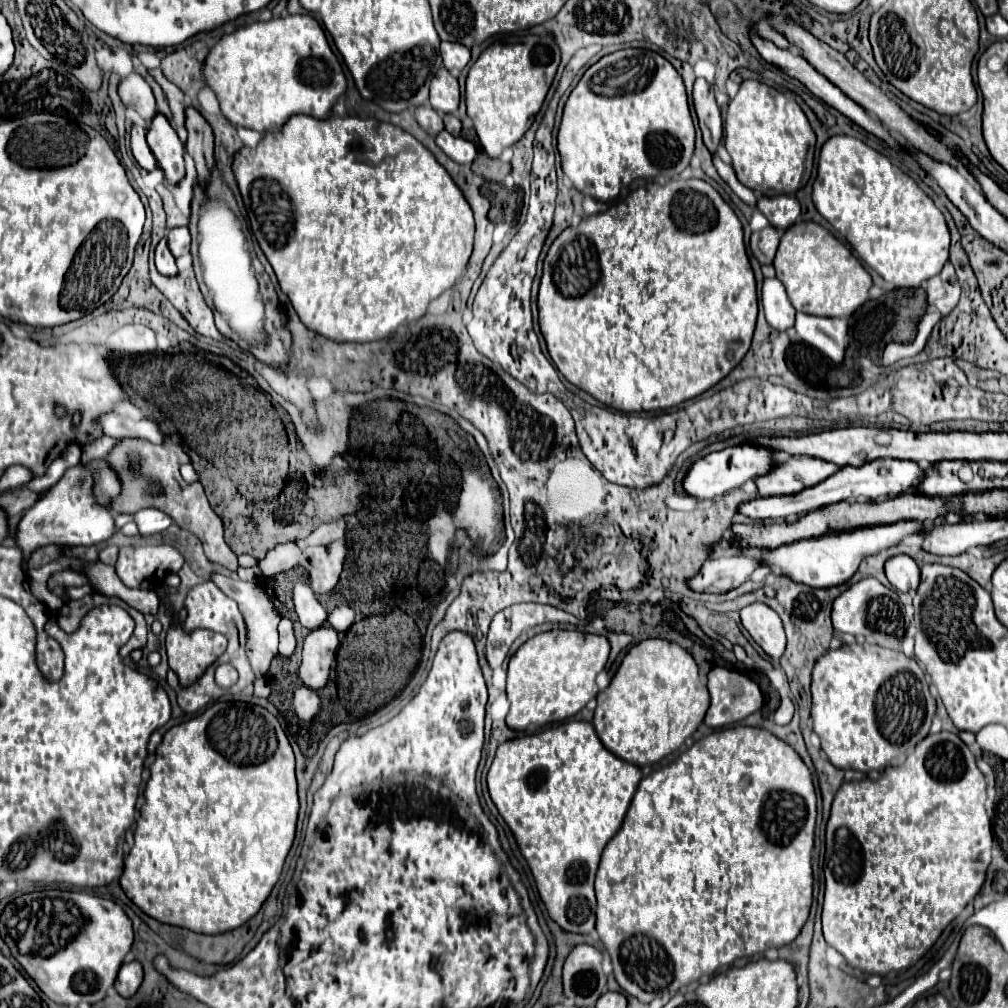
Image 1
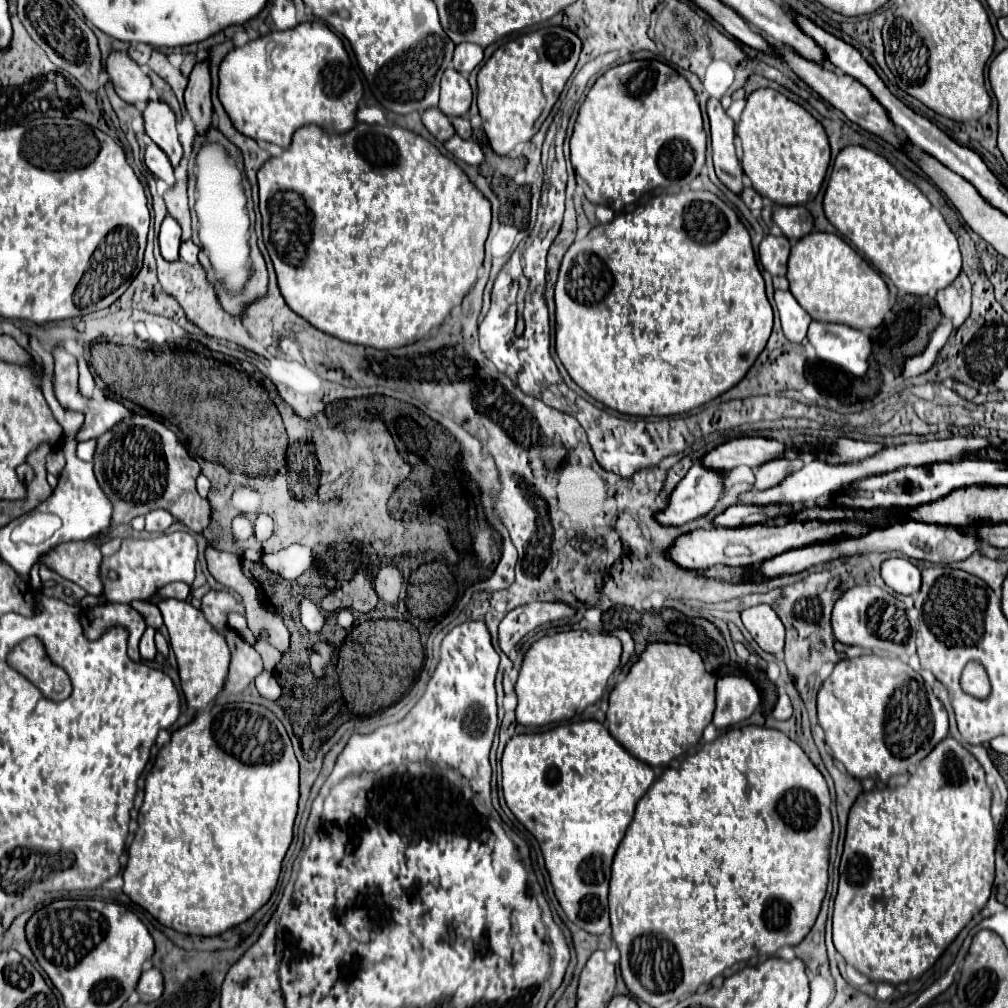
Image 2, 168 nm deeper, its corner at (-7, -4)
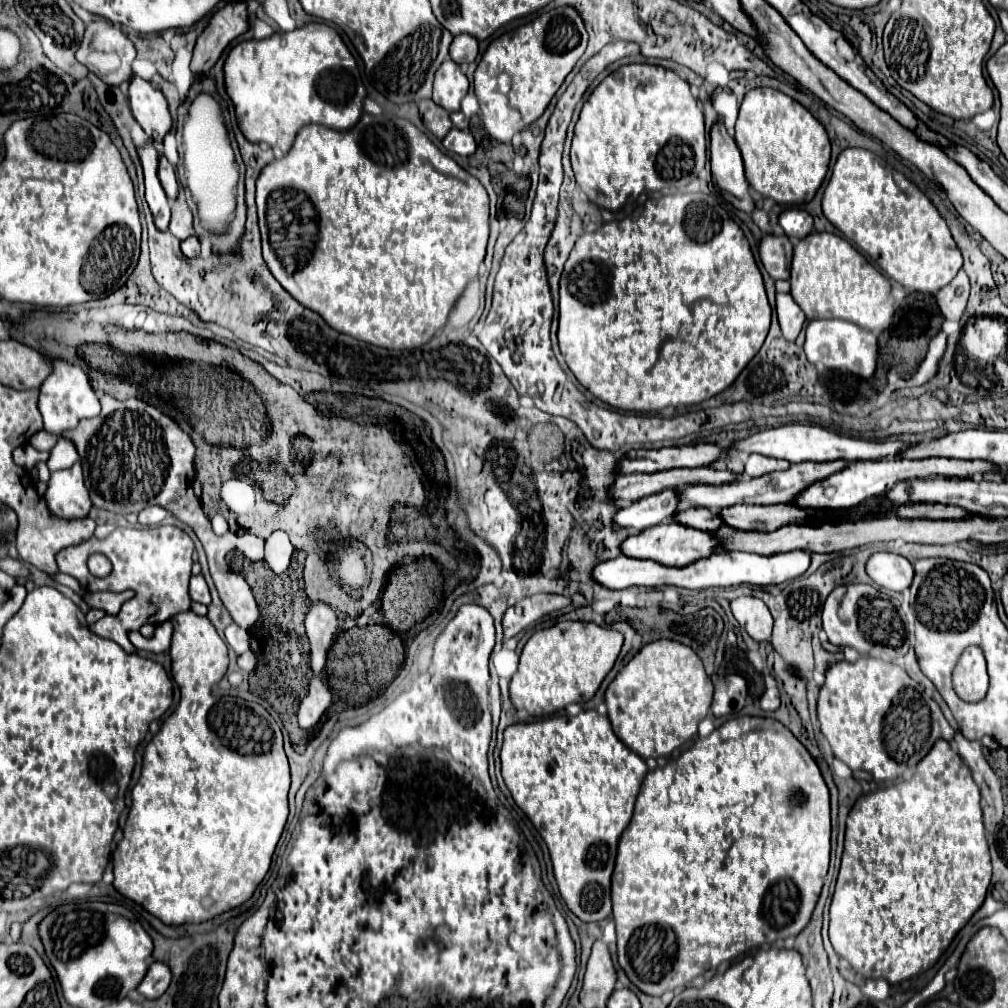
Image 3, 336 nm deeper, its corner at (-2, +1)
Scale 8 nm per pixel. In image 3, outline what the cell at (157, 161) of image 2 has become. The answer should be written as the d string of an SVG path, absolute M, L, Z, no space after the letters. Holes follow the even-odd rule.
M165 155L159 157L159 169L157 169L157 173L159 173L159 181L161 181L167 197L173 199L177 195L177 177L175 177L173 165L165 159Z

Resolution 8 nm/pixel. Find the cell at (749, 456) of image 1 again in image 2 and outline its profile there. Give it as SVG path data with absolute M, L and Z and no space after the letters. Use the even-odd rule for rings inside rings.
M694 464L670 494L668 506L656 512L656 522L664 526L682 526L708 514L718 502L718 492L722 492L722 488L722 472L712 472L702 464Z

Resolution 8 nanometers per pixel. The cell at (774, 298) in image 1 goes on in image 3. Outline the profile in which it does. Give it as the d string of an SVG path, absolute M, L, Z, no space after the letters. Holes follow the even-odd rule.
M777 293L777 317L779 317L783 337L787 341L795 341L803 329L805 313L789 293Z

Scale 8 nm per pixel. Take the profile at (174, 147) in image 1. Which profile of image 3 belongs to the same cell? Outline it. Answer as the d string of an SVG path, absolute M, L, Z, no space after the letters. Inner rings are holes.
M133 77L129 85L129 105L133 117L149 135L149 139L155 145L161 145L171 129L171 115L163 93L159 89L153 89L151 83Z

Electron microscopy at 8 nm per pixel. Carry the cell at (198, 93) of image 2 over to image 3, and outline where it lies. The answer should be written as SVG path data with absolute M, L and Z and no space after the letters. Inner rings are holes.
M235 3L219 9L209 21L207 29L199 35L197 45L193 49L191 73L197 81L201 75L207 77L215 61L221 57L223 49L249 27L247 23L247 5Z

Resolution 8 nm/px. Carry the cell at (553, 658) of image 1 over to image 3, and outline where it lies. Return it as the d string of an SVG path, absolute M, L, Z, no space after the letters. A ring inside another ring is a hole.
M563 621L531 635L521 651L521 663L511 679L511 701L517 711L545 717L571 703L587 703L611 671L623 645L623 635L613 629L583 621Z

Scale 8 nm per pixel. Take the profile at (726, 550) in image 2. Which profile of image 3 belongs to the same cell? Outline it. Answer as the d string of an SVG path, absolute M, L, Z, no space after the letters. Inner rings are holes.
M677 521L651 527L649 531L641 531L637 535L631 535L627 541L621 543L621 551L627 557L635 559L651 559L661 565L669 567L685 567L689 563L695 563L699 559L707 559L715 553L715 549L721 545L721 539L715 537L711 531L701 531L695 527L685 527Z

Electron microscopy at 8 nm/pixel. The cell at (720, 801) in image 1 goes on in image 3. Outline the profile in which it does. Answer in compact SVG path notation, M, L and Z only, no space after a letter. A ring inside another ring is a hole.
M747 715L729 719L709 737L697 739L691 749L681 753L679 759L667 763L665 767L649 771L635 801L633 819L619 839L615 871L611 877L611 901L613 901L613 921L617 927L619 965L627 973L629 981L645 995L659 997L667 989L673 991L677 987L685 987L695 977L703 975L707 969L715 969L723 961L729 961L751 947L799 935L799 931L803 931L803 927L811 919L811 913L815 909L829 869L829 837L831 837L829 791L821 777L821 771L815 759L809 755L809 751L779 721Z

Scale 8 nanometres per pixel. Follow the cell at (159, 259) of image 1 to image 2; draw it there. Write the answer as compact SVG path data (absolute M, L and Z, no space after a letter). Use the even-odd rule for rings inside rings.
M166 216L162 226L160 226L160 234L158 234L158 244L160 244L160 252L166 260L174 262L178 260L178 248L180 248L180 224L172 218Z

